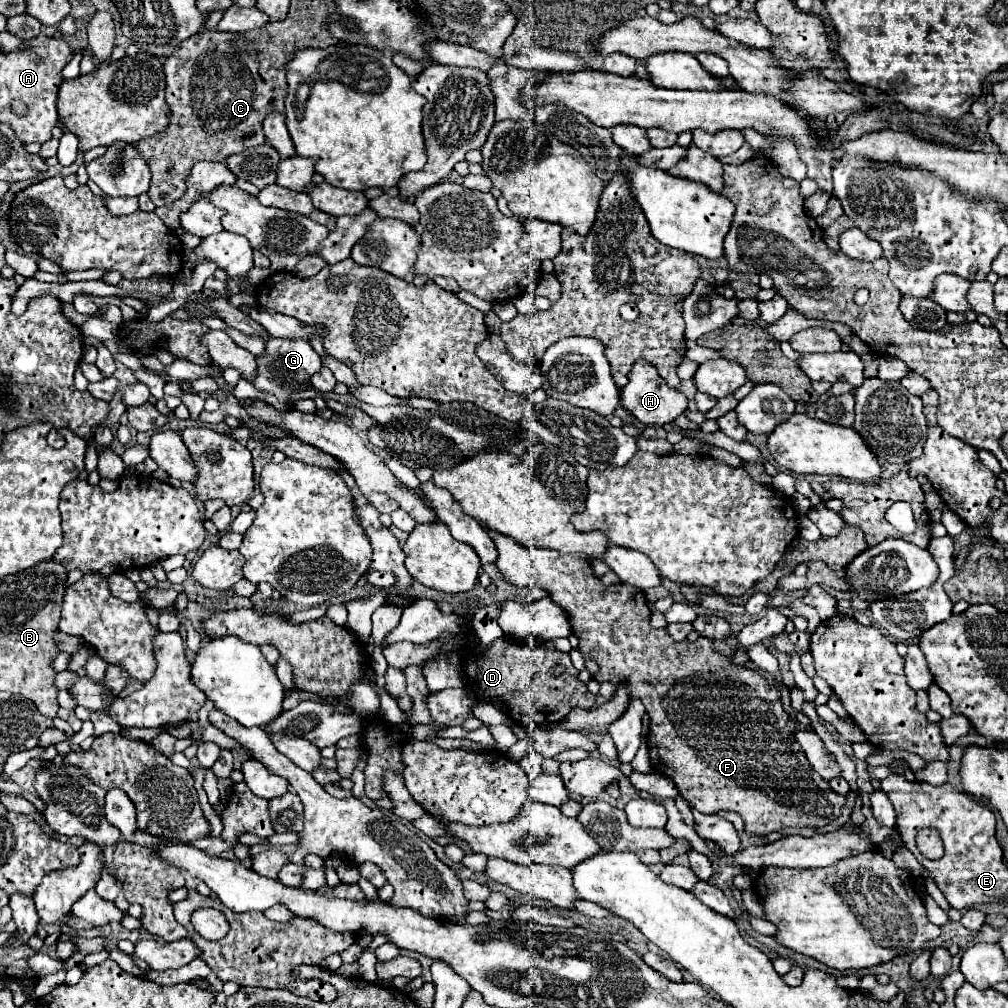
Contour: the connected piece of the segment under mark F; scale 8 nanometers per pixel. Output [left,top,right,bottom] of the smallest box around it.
[491,532,845,834]

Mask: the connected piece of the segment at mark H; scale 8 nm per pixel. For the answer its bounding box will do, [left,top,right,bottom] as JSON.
[621,360,687,426]

